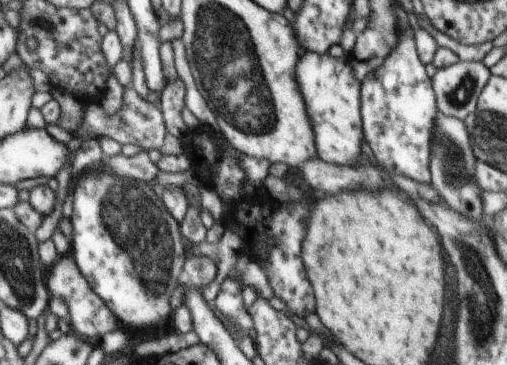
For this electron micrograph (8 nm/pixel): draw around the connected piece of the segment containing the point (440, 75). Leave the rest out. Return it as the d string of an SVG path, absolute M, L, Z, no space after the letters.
M456 61L432 76L438 112L465 121L476 112L478 97L491 77L481 62Z

